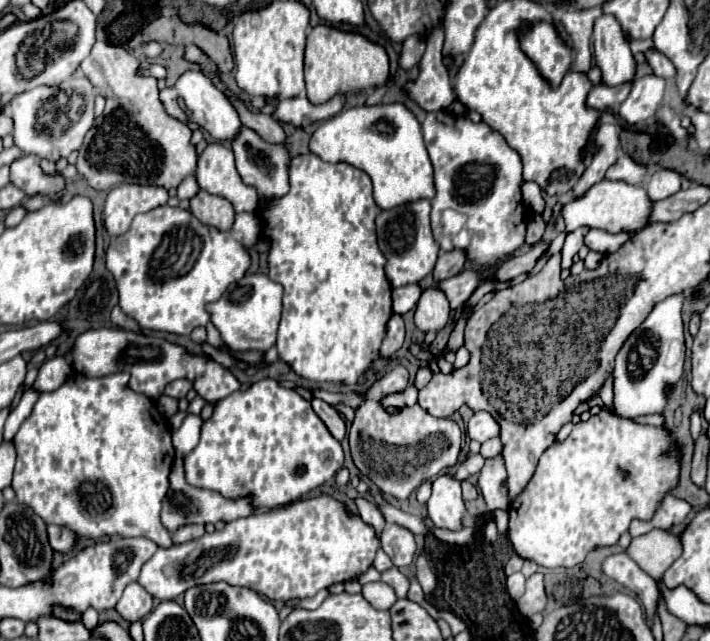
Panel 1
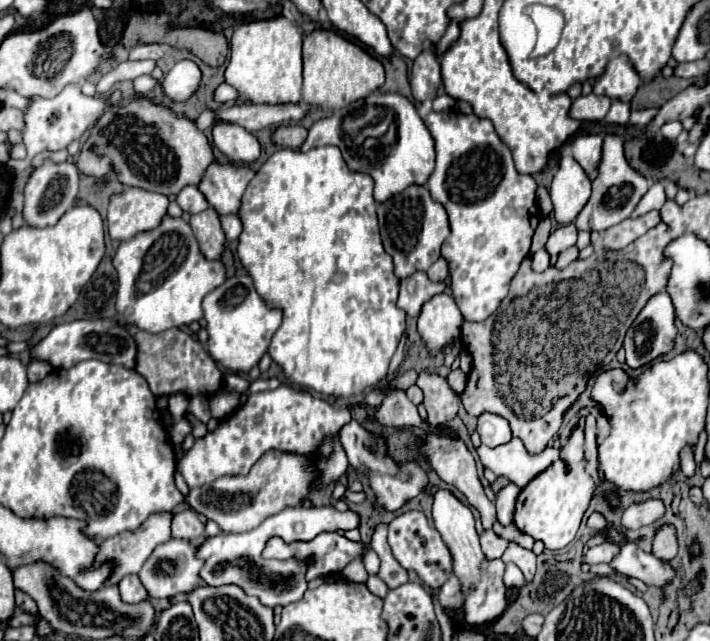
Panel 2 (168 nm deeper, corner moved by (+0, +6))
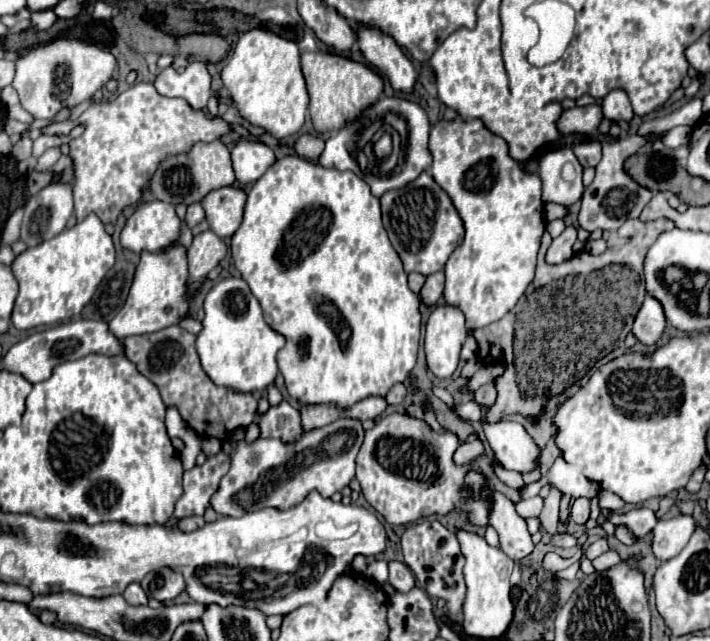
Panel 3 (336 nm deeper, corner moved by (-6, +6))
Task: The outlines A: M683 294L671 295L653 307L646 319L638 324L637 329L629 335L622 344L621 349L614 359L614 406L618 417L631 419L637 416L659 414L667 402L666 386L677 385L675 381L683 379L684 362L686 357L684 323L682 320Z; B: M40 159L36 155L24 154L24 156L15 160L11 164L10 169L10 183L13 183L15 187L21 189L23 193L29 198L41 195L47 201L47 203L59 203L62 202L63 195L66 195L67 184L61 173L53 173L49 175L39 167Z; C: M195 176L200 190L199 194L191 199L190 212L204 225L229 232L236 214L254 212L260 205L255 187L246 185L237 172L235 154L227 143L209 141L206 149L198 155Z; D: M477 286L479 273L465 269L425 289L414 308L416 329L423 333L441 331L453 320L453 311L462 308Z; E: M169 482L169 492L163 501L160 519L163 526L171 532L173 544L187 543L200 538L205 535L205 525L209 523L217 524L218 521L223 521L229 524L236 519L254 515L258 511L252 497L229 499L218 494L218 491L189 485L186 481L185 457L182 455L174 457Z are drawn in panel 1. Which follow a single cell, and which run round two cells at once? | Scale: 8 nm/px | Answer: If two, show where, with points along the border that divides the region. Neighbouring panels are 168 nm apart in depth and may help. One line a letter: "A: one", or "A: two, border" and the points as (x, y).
A: one
B: one
C: two, border (199, 190), (222, 196), (236, 213)
D: two, border (435, 285), (445, 298), (453, 310)
E: two, border (204, 526), (198, 523), (187, 523), (179, 526), (171, 533)

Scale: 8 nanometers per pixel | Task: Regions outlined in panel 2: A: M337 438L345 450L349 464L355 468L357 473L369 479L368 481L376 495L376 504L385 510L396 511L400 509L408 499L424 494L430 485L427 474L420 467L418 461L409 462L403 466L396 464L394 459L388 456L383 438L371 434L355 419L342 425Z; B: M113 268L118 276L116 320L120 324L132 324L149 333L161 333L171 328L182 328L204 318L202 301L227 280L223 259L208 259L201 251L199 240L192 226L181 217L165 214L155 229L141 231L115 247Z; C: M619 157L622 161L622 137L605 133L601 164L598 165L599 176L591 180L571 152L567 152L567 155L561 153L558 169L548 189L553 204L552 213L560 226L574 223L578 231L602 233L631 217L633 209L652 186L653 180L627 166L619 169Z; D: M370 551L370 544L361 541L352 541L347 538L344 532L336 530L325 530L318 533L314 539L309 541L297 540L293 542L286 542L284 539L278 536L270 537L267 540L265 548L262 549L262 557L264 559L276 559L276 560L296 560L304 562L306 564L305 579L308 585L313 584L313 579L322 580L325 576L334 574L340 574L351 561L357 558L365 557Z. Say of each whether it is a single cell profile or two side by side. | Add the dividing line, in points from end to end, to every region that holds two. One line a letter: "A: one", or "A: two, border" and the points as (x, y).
A: one
B: one
C: two, border (592, 180), (590, 196), (574, 222)
D: one

